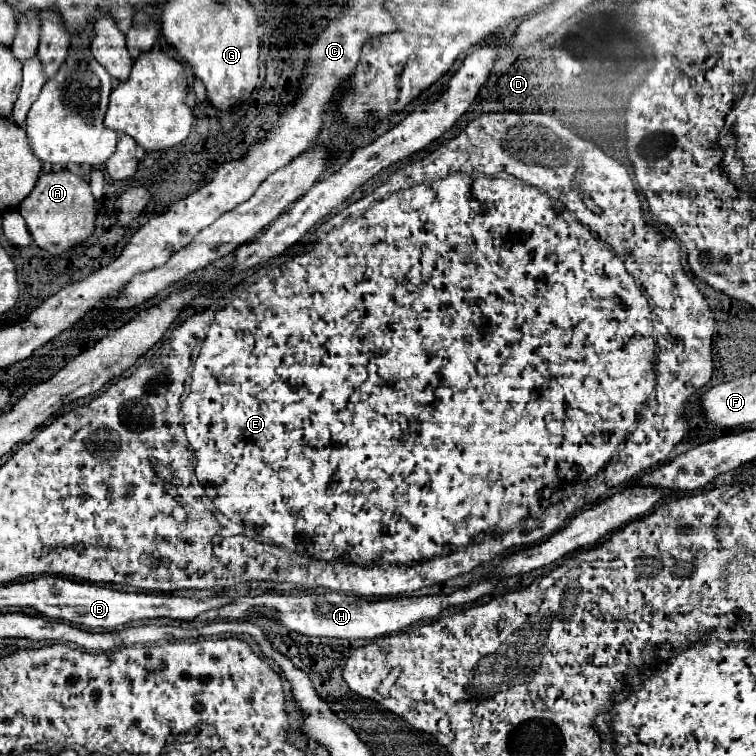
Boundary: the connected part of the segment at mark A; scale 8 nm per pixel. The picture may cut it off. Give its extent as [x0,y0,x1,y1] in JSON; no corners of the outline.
[18,168,96,256]

